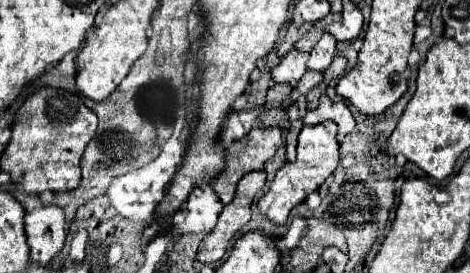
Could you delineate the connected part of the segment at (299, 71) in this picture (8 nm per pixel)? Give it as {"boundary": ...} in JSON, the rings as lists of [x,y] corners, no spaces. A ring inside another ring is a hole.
{"boundary":[[[291,50],[285,58],[281,58],[281,62],[271,70],[271,78],[275,82],[287,82],[291,86],[295,86],[299,82],[299,78],[307,72],[307,52],[299,52],[299,50]]]}

